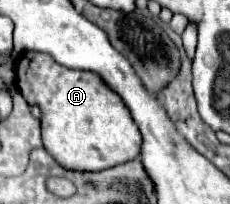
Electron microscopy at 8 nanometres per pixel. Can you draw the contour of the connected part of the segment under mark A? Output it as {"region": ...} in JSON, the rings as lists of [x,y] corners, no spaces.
{"region":[[[22,53],[16,59],[16,83],[30,105],[40,105],[44,147],[60,165],[66,165],[66,169],[98,171],[140,157],[142,135],[138,131],[138,125],[134,125],[132,113],[124,105],[122,97],[116,91],[112,91],[100,75],[94,75],[92,71],[74,71],[62,67],[46,53]]]}

